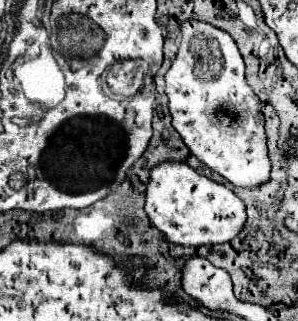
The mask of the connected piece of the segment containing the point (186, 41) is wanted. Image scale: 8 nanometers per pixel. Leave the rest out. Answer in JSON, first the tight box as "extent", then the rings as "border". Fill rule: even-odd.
{"extent":[166,20,270,188],"border":[[[198,20],[184,22],[180,30],[180,50],[166,72],[174,130],[200,162],[236,188],[254,188],[268,182],[270,156],[264,116],[260,116],[258,96],[246,82],[244,60],[236,42],[228,32]]]}

